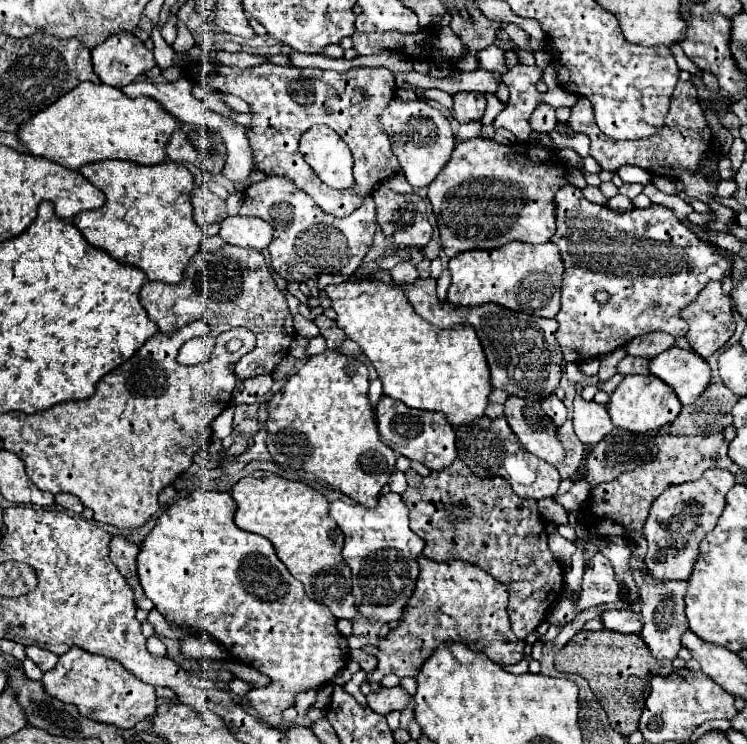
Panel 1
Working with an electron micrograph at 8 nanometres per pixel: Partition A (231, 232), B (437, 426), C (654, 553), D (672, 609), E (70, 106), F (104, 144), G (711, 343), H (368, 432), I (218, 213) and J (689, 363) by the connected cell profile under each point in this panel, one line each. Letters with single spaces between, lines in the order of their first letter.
A
B
C
D
E F
G
H
I
J

